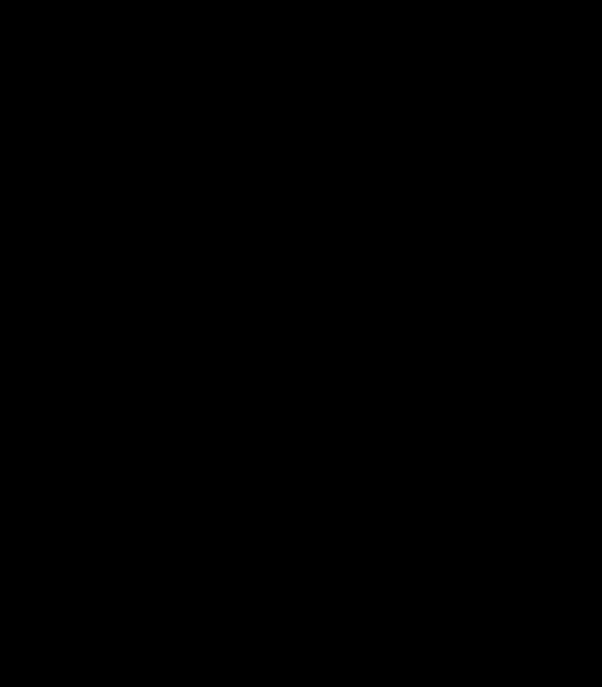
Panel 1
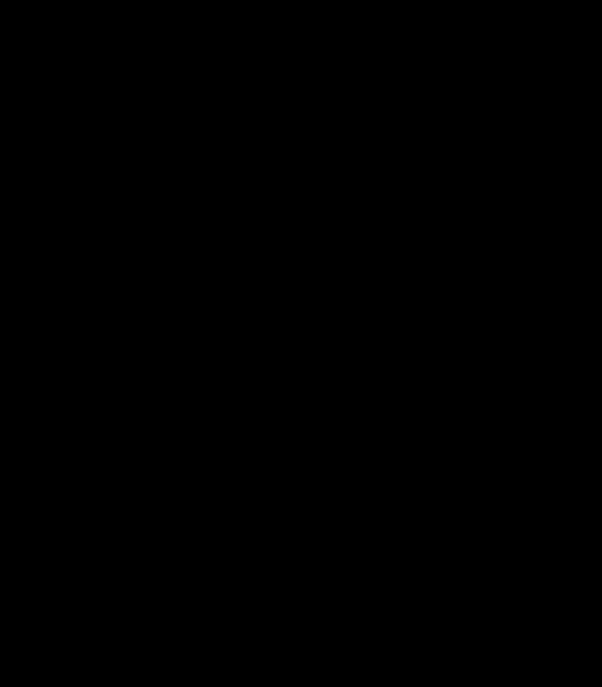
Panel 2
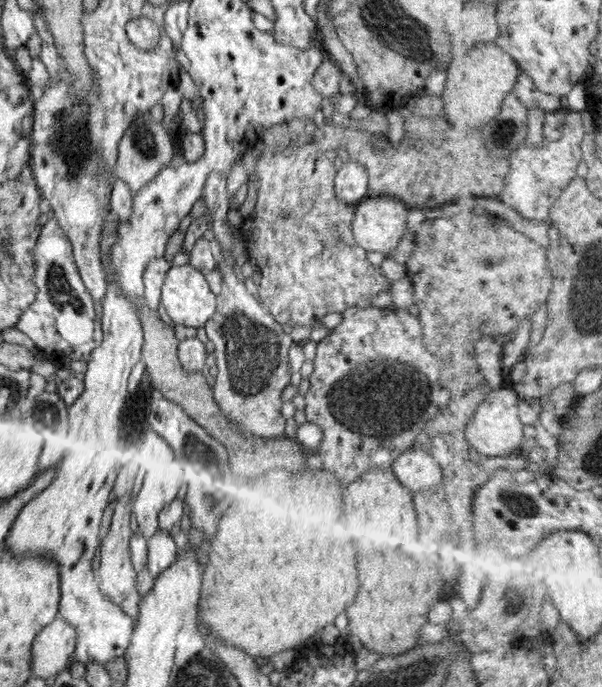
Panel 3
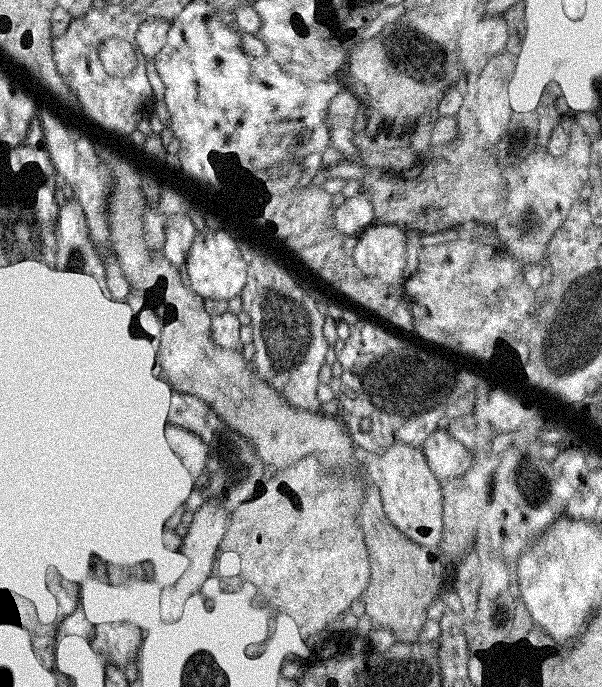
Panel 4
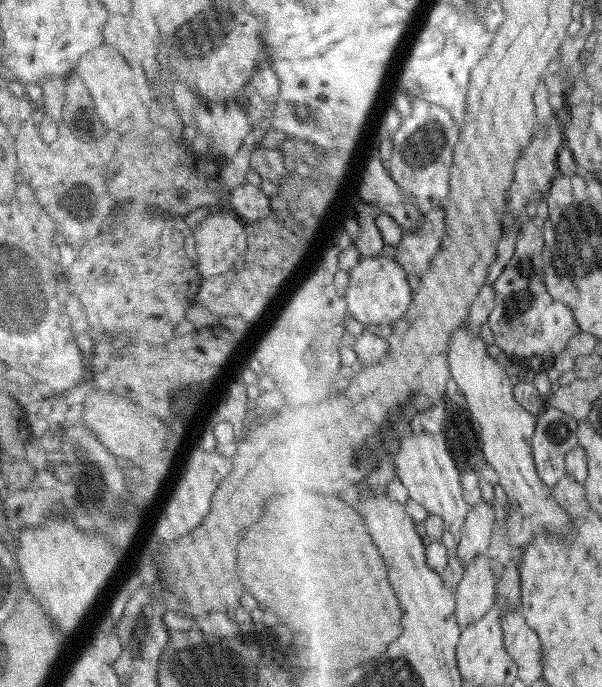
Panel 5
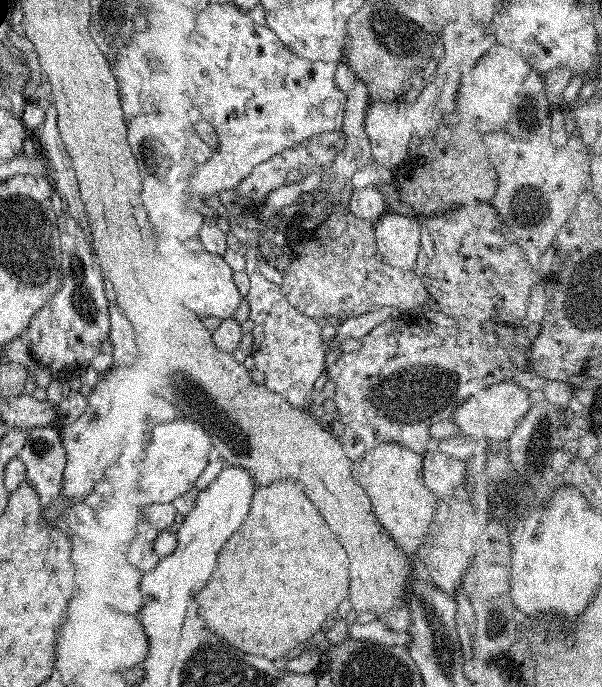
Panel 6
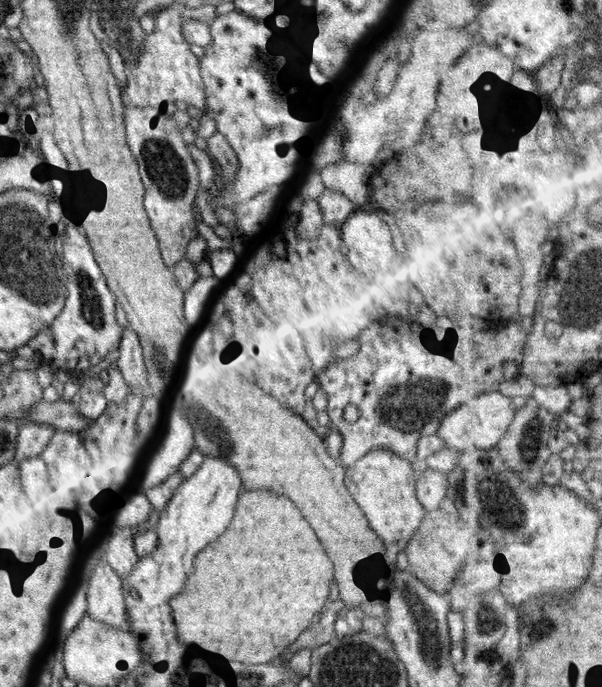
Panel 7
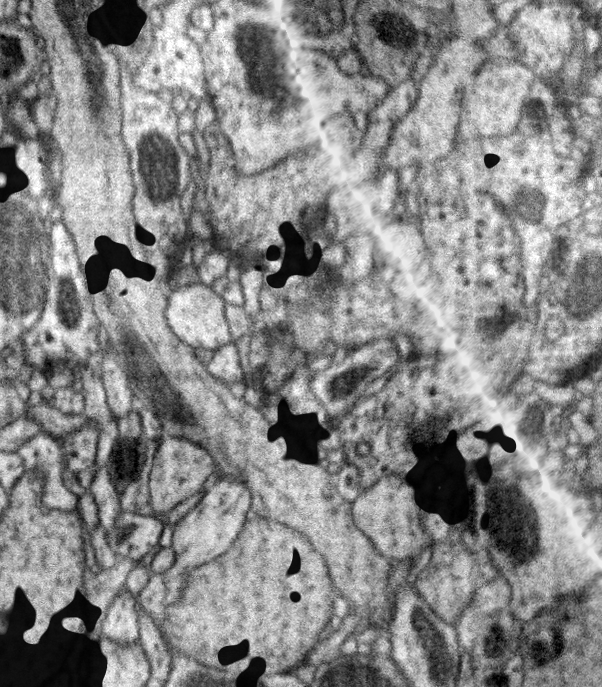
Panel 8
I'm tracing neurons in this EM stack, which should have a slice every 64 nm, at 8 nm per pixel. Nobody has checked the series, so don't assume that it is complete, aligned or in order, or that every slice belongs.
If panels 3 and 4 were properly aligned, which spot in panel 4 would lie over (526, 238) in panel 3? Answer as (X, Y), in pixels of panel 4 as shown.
(517, 272)

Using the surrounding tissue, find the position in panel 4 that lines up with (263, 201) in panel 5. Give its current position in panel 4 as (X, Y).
(338, 221)

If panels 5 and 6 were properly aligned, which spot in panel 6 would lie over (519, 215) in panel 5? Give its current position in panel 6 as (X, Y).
(78, 211)

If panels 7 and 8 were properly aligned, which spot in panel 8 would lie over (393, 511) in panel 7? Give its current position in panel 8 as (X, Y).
(402, 539)

